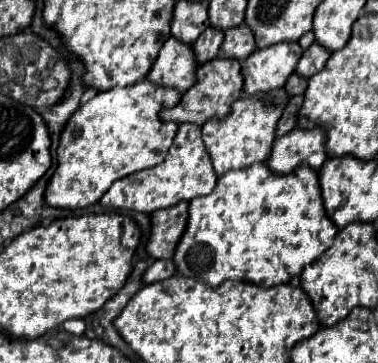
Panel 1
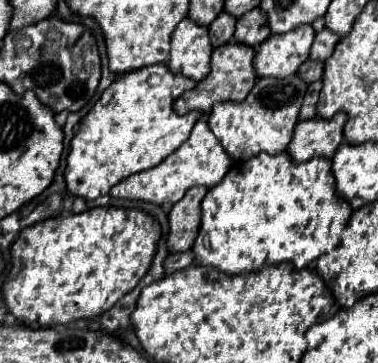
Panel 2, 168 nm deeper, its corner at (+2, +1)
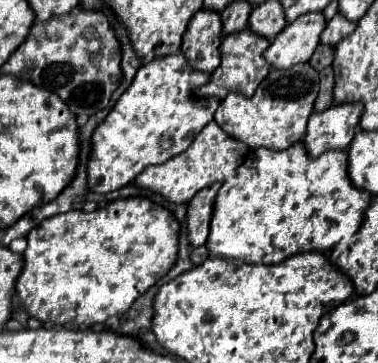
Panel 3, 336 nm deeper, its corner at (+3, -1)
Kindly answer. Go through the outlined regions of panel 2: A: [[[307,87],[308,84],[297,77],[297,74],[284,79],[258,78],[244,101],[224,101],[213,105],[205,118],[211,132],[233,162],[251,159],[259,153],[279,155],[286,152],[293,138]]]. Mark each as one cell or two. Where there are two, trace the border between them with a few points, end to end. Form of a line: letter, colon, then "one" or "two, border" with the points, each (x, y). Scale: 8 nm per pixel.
A: one

